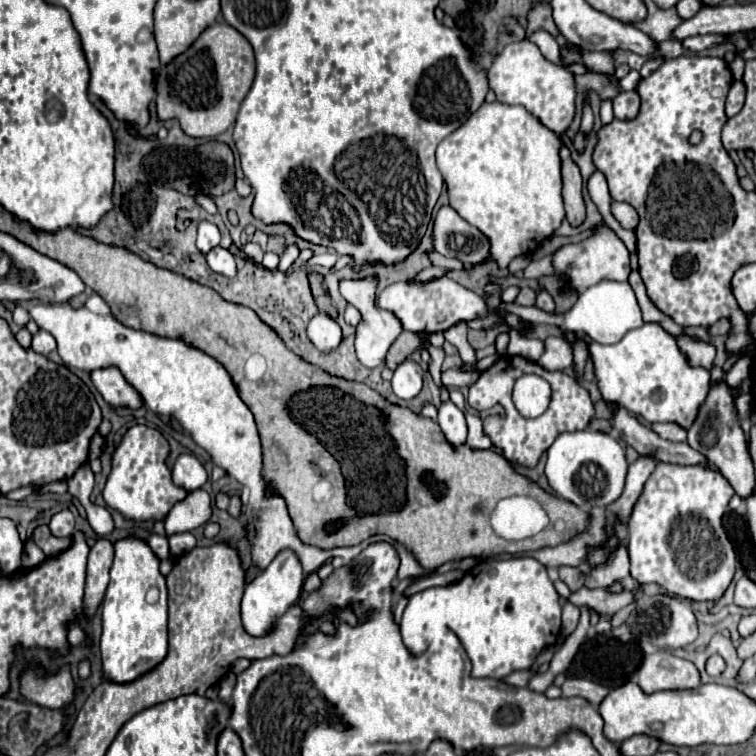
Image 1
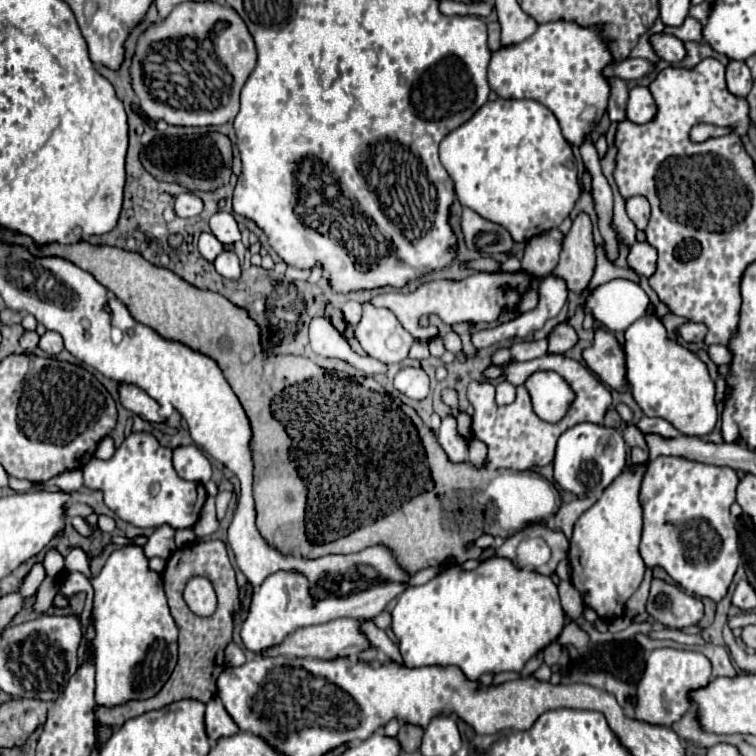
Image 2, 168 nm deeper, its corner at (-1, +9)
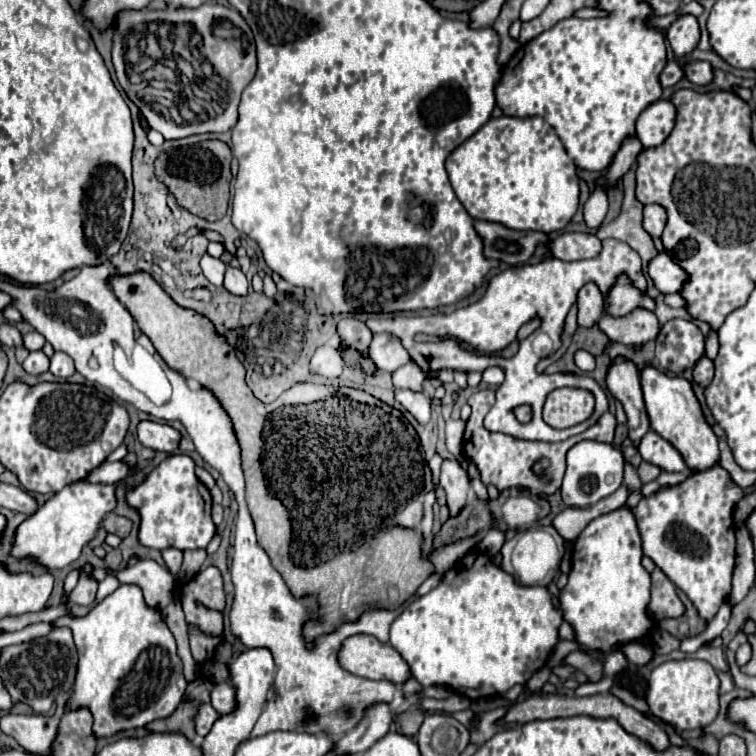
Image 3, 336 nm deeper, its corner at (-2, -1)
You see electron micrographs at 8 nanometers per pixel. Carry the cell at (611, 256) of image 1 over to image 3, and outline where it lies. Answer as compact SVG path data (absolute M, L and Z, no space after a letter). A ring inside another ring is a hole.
M659 252L647 266L647 276L653 280L655 288L663 294L667 292L679 292L683 280L687 278L685 272L665 254Z

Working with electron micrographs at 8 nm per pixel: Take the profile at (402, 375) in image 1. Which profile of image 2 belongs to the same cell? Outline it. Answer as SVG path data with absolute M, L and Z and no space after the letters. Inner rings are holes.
M402 368L394 378L394 388L412 400L424 400L428 396L428 376L422 368Z

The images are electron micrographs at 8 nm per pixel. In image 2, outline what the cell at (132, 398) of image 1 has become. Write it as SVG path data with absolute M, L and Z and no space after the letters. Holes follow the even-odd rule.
M120 384L120 402L122 402L124 408L128 408L130 412L134 412L136 416L140 416L146 422L166 422L166 418L162 418L158 414L158 410L160 410L158 402L152 400L138 386Z

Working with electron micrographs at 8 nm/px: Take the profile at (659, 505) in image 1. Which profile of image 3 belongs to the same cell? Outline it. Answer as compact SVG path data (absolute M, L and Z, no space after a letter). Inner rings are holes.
M717 462L709 470L693 472L675 486L665 486L651 496L643 496L635 508L635 520L643 540L643 554L649 556L665 576L681 588L687 598L697 606L701 618L707 622L717 614L719 606L731 594L731 576L735 568L735 530L733 530L733 508L745 498L751 488L741 488L729 476L729 472Z

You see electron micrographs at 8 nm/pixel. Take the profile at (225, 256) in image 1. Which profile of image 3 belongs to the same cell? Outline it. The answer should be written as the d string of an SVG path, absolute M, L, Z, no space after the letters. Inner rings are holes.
M227 266L223 286L225 286L231 294L245 296L245 294L247 294L247 286L249 286L249 282L247 282L245 274L243 274L239 268L231 268L231 266Z

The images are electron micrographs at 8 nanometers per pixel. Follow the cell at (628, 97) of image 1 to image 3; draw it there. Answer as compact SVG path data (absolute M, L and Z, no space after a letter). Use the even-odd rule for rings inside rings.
M657 100L639 114L635 136L641 140L645 148L659 146L669 136L673 124L675 124L675 108L671 108L671 102Z

